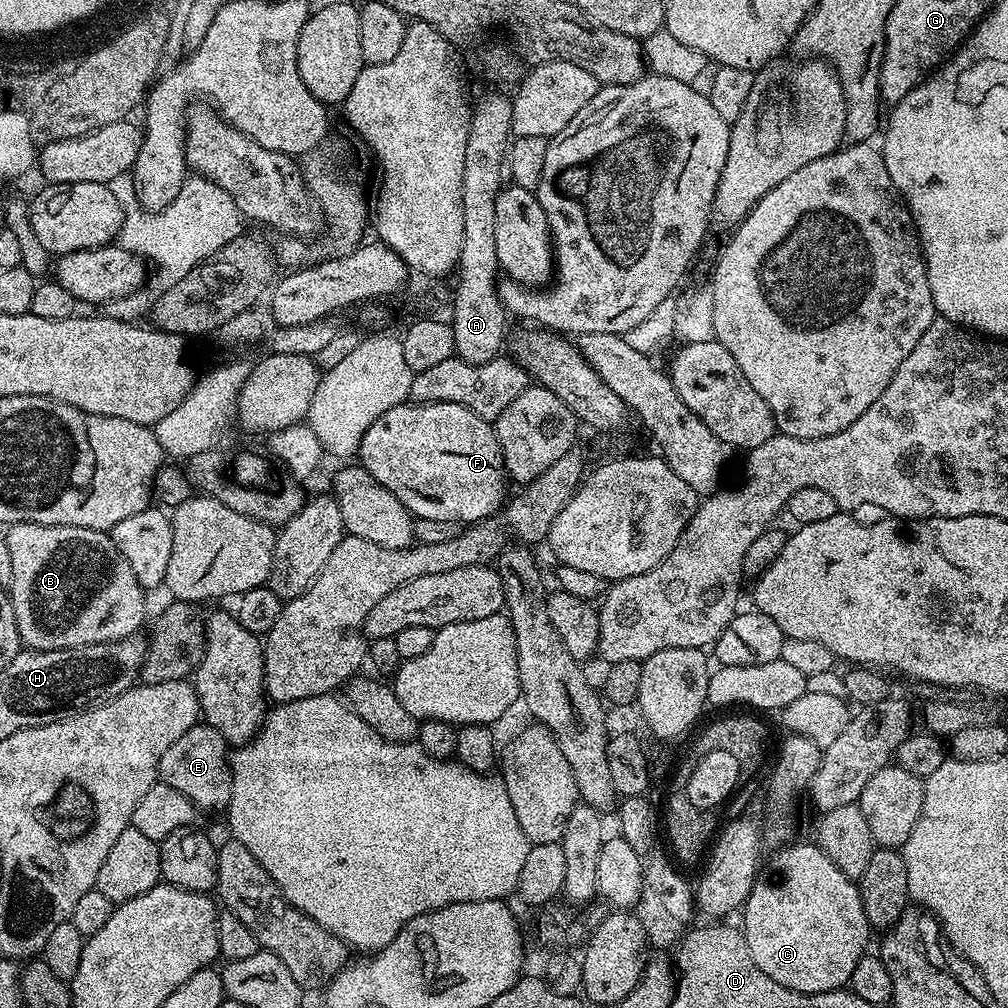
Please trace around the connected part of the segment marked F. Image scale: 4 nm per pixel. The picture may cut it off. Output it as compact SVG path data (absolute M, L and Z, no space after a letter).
M405 402L394 406L366 430L358 451L359 458L359 467L382 482L413 517L421 520L434 518L434 522L471 526L495 517L506 503L504 487L510 484L510 477L504 471L504 451L500 449L496 429L461 404Z

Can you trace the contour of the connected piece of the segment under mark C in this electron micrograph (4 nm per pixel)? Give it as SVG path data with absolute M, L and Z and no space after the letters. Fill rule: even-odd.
M814 842L792 844L784 848L768 864L768 869L757 875L747 900L742 905L744 941L754 958L754 966L762 970L774 982L795 992L813 996L819 992L838 992L847 985L854 966L866 954L868 944L868 919L862 906L857 881L842 874L826 854Z

